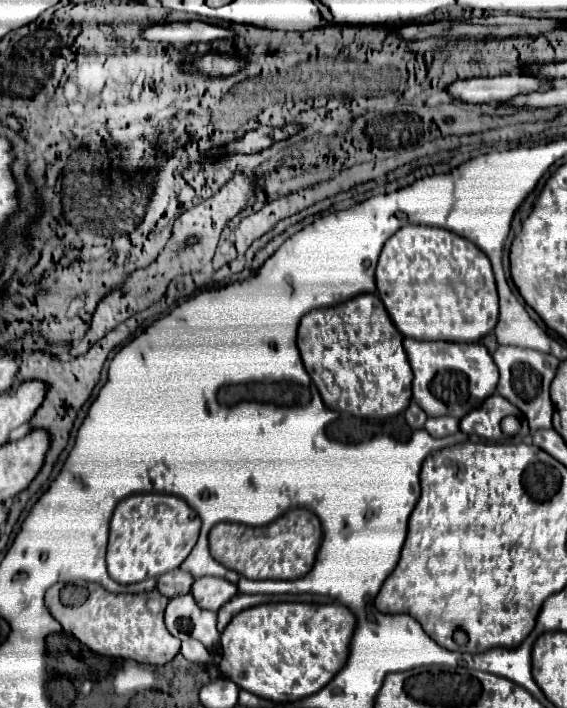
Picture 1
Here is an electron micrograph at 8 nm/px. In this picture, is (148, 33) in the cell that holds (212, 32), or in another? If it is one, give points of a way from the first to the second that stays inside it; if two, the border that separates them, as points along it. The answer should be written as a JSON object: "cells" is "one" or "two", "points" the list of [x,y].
{"cells":"one","points":[[180,33]]}

